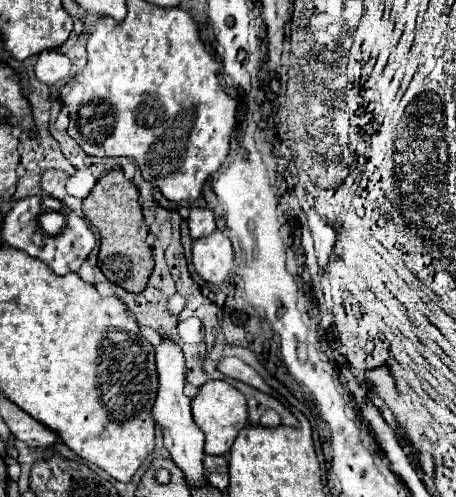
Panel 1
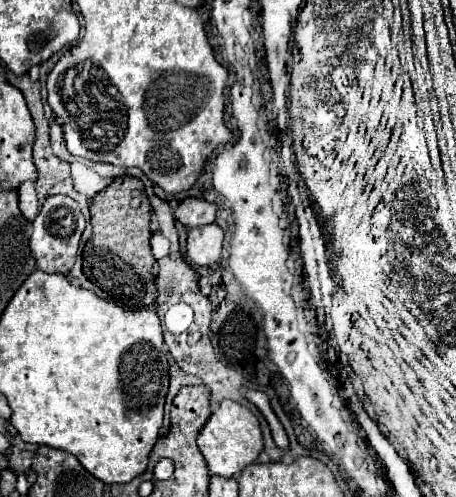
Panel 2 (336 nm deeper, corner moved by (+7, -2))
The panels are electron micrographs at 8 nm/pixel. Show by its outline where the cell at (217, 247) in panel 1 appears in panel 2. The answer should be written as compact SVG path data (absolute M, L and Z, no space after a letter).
M217 224L191 228L187 236L187 258L197 266L215 266L221 258L223 230Z

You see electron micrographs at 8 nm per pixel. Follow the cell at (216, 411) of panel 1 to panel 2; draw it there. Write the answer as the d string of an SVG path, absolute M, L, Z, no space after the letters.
M223 400L219 404L219 408L215 412L211 412L205 426L199 430L197 446L199 446L201 454L203 454L203 458L207 460L209 474L233 478L247 464L257 460L257 456L259 456L259 452L263 448L263 436L261 436L259 422L257 422L255 414L249 408L241 406L235 400Z

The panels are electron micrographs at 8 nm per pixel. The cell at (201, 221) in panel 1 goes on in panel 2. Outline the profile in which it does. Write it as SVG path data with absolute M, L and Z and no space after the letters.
M185 198L175 210L175 218L187 228L197 228L215 222L215 206L203 198Z

